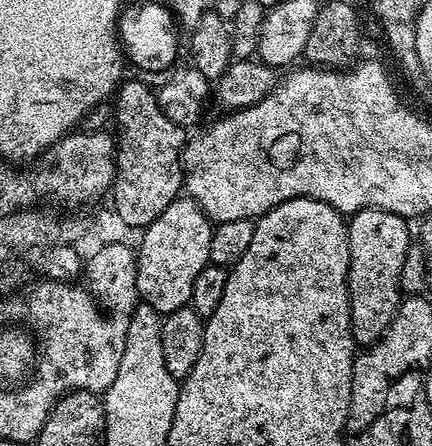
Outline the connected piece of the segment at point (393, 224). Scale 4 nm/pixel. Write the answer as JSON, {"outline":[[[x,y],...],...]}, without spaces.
{"outline":[[[367,207],[347,223],[349,229],[349,320],[354,344],[377,342],[401,304],[403,259],[411,242],[410,224],[395,213]]]}

